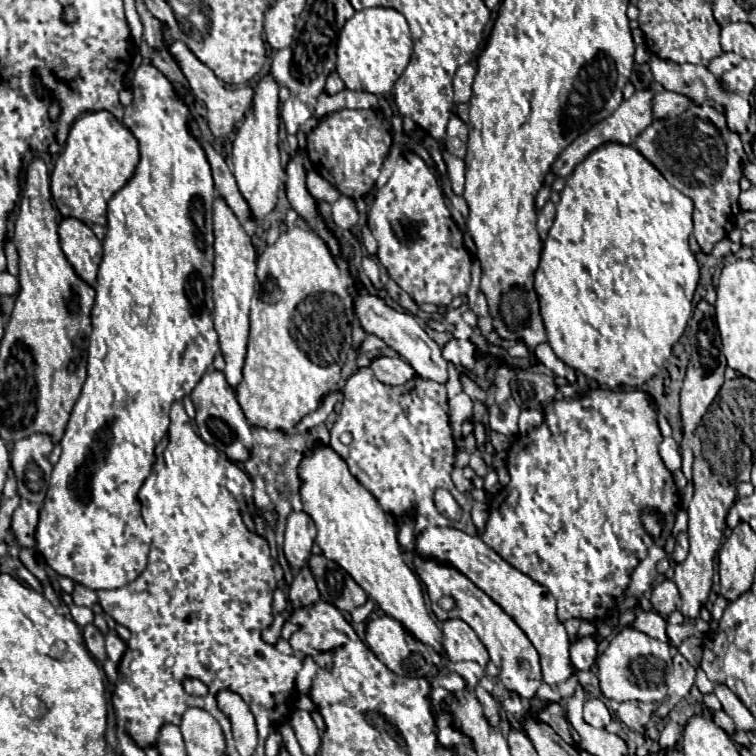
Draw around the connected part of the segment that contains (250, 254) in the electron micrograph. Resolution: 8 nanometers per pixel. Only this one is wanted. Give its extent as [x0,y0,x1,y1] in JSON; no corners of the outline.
[211,201,257,389]

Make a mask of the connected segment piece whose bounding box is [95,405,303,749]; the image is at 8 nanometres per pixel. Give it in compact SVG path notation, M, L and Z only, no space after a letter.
M179 405L171 411L168 439L169 444L162 454L165 467L155 467L139 491L145 521L153 531L147 569L131 585L95 591L97 603L103 611L111 615L115 623L131 631L127 655L123 655L119 665L121 677L111 693L117 727L141 749L155 747L159 731L165 723L179 725L181 715L189 707L199 705L193 701L205 701L189 697L183 687L185 679L201 679L209 687L209 697L215 697L221 689L239 693L249 703L249 709L257 721L259 737L265 741L273 729L271 711L275 709L275 695L293 691L297 671L303 663L297 657L283 655L275 645L265 643L261 637L261 629L269 627L273 621L273 585L277 585L277 581L265 537L249 533L241 521L241 509L245 507L243 501L253 499L253 483L243 469L235 467L233 461L207 445L193 431L187 413Z

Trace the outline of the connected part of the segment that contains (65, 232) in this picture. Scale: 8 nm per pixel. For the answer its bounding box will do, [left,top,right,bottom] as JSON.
[59,219,101,285]

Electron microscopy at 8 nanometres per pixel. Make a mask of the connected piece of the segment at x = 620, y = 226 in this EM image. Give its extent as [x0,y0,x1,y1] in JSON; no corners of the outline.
[535,143,699,389]

